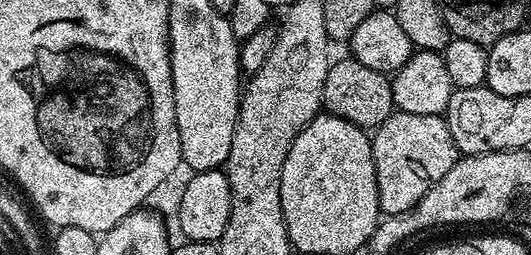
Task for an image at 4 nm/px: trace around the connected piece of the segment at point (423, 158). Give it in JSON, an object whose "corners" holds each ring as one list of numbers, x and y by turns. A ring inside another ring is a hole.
{"corners":[[393,111,370,137,374,155,374,171,378,183,381,214,408,213,419,206,421,199,454,167,458,150,443,116,410,115]]}

